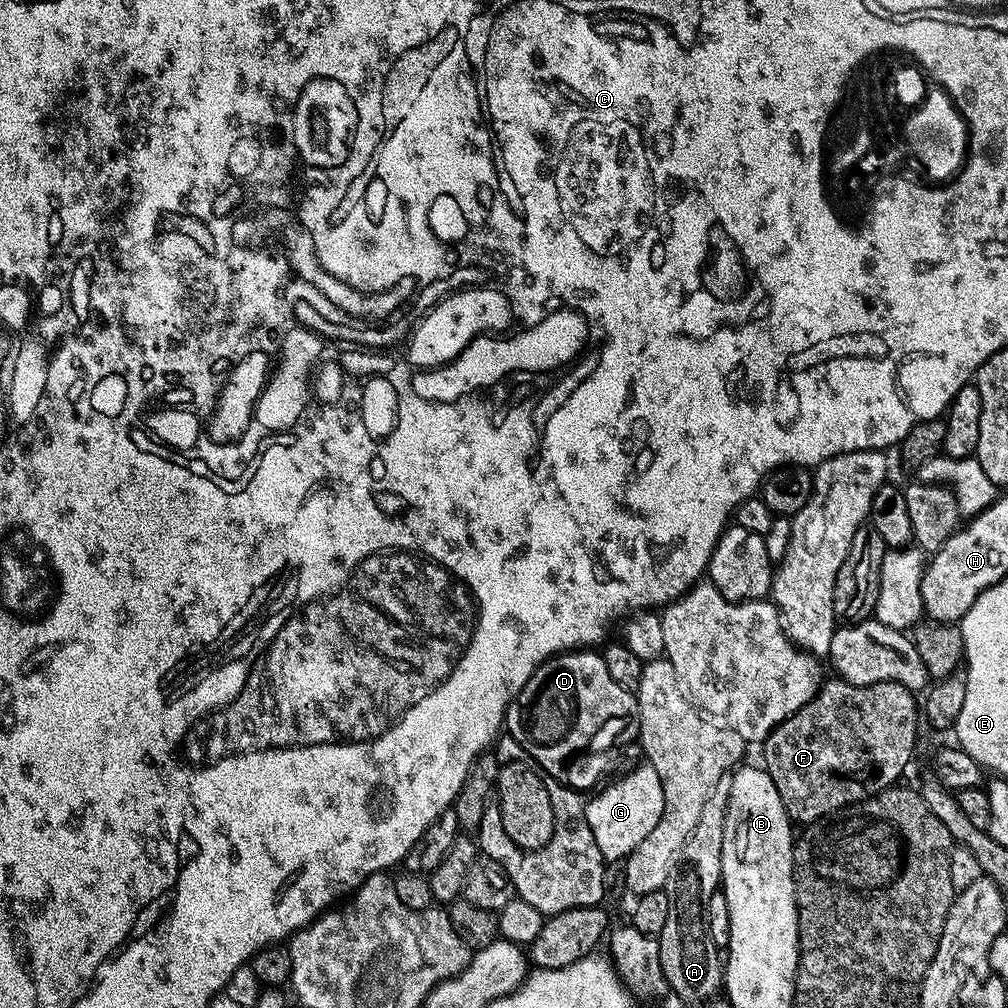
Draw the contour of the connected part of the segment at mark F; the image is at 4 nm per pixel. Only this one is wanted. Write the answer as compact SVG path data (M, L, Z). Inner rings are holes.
M839 678L831 679L825 679L817 690L816 696L810 702L806 702L806 706L802 706L793 716L783 720L762 741L762 748L764 748L762 767L765 772L770 774L774 786L778 790L778 798L782 798L782 806L786 810L788 819L800 826L813 824L818 818L828 816L831 812L837 812L839 808L849 808L850 805L857 804L860 800L866 800L869 796L876 796L882 790L893 787L899 781L896 779L907 770L908 763L911 762L912 755L916 752L916 723L921 723L922 716L918 711L917 697L910 689L898 682L878 682L870 686L853 686Z

